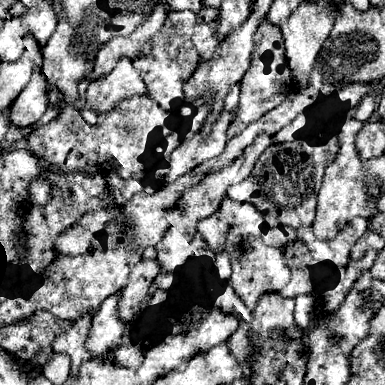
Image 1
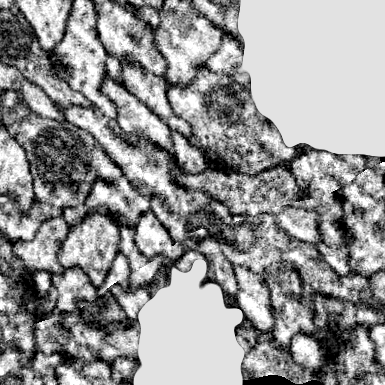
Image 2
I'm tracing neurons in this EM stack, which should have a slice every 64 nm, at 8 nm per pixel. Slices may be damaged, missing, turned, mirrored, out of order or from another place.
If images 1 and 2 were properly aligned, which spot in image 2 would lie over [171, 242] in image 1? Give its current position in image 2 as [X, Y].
[159, 242]

